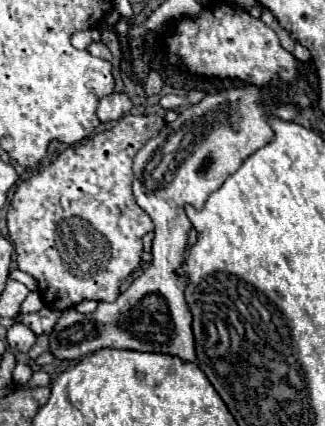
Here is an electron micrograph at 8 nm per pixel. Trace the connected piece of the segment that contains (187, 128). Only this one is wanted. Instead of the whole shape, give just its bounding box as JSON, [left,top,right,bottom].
[50,82,278,360]

